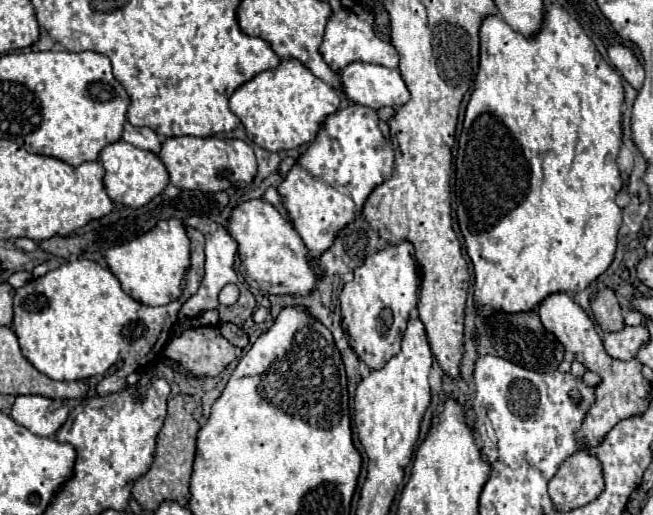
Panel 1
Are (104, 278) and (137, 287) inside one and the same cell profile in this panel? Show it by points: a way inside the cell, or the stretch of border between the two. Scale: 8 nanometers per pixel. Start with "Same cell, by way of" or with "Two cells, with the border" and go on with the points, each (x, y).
Two cells, with the border (104, 264), (118, 278), (122, 289), (127, 294), (130, 294), (130, 297), (144, 305), (149, 305), (150, 307), (164, 306), (175, 299)

